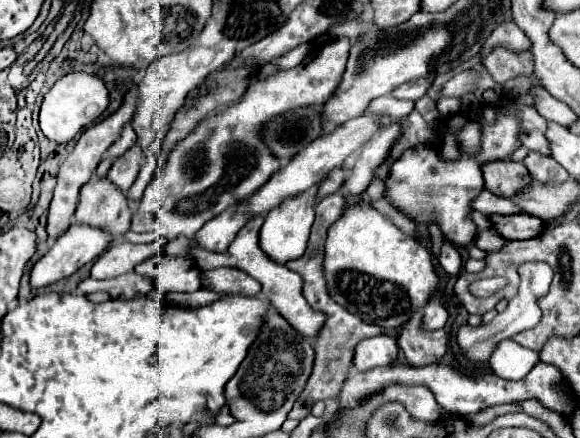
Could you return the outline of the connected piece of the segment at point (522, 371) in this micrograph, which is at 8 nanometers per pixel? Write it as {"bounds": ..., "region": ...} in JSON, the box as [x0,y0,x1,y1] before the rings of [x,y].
{"bounds":[489,338,539,379],"region":[[[508,338],[502,340],[491,353],[489,365],[501,379],[523,379],[523,375],[527,375],[537,361],[539,357],[535,351],[525,349],[517,341]]]}

